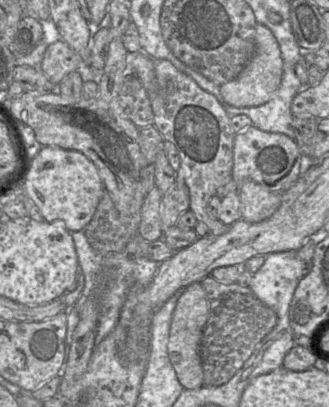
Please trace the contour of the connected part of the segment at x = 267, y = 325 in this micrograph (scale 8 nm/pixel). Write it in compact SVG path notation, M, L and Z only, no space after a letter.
M212 275L201 284L210 305L210 314L201 340L204 385L220 386L228 382L251 356L258 343L275 327L277 315L261 302L250 287L223 283Z

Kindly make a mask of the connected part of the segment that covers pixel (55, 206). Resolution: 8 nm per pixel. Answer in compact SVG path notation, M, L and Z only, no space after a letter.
M43 146L31 160L23 183L27 196L46 222L61 221L69 232L84 231L92 220L103 193L96 166L84 154L57 146Z

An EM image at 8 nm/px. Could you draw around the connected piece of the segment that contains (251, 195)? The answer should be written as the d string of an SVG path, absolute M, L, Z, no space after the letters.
M246 181L239 191L242 219L258 223L271 217L281 204L281 193L272 192L254 181Z

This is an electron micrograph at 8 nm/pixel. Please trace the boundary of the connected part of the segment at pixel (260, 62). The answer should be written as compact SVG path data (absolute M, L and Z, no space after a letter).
M263 24L255 27L255 53L239 76L220 86L225 101L237 108L257 107L268 102L281 84L283 60L279 44L269 28Z

